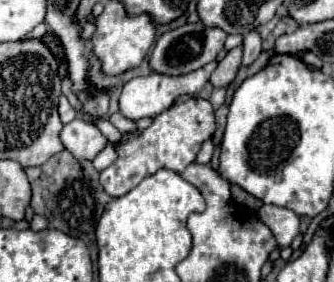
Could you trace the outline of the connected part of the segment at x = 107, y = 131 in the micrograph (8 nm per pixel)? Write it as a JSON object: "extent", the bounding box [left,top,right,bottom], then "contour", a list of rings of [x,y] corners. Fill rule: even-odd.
{"extent":[96,119,124,143],"contour":[[[98,119],[96,125],[100,127],[100,131],[102,131],[102,133],[112,141],[112,143],[118,143],[118,141],[124,137],[124,133],[118,131],[118,129],[108,121],[108,119]]]}

